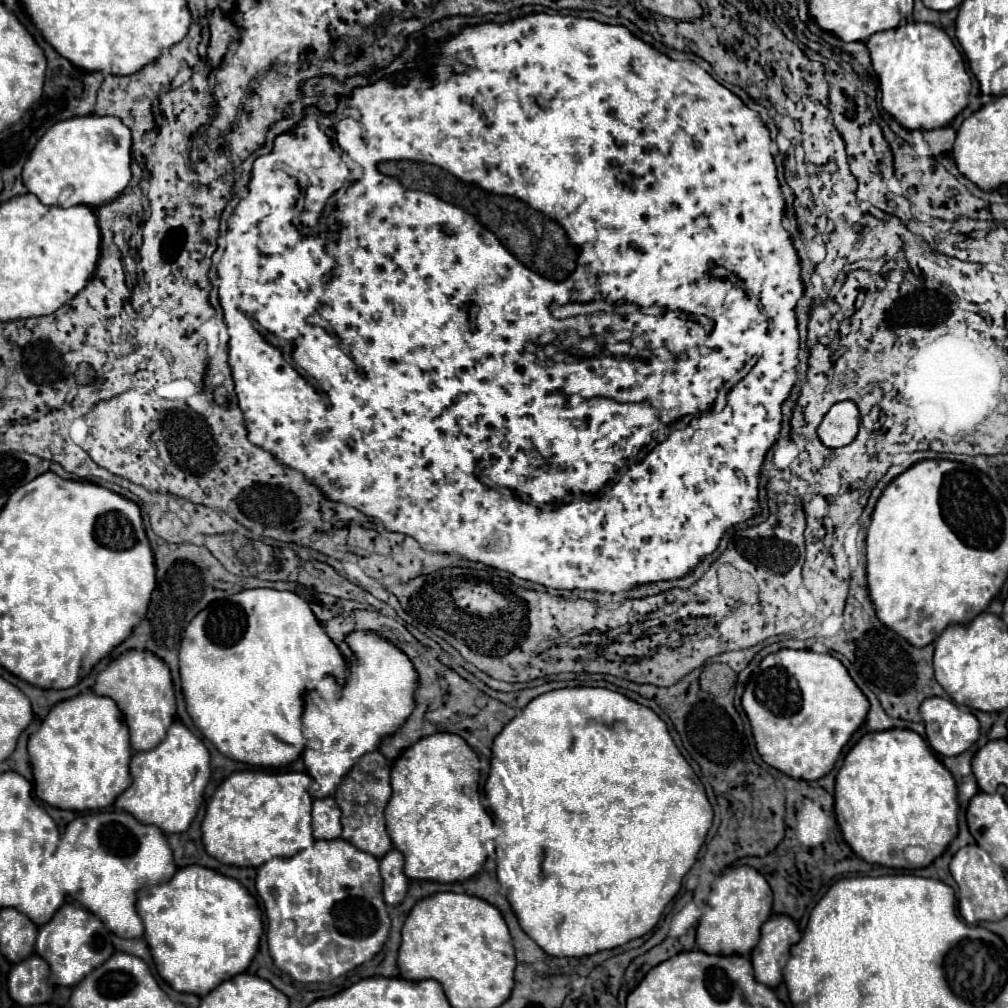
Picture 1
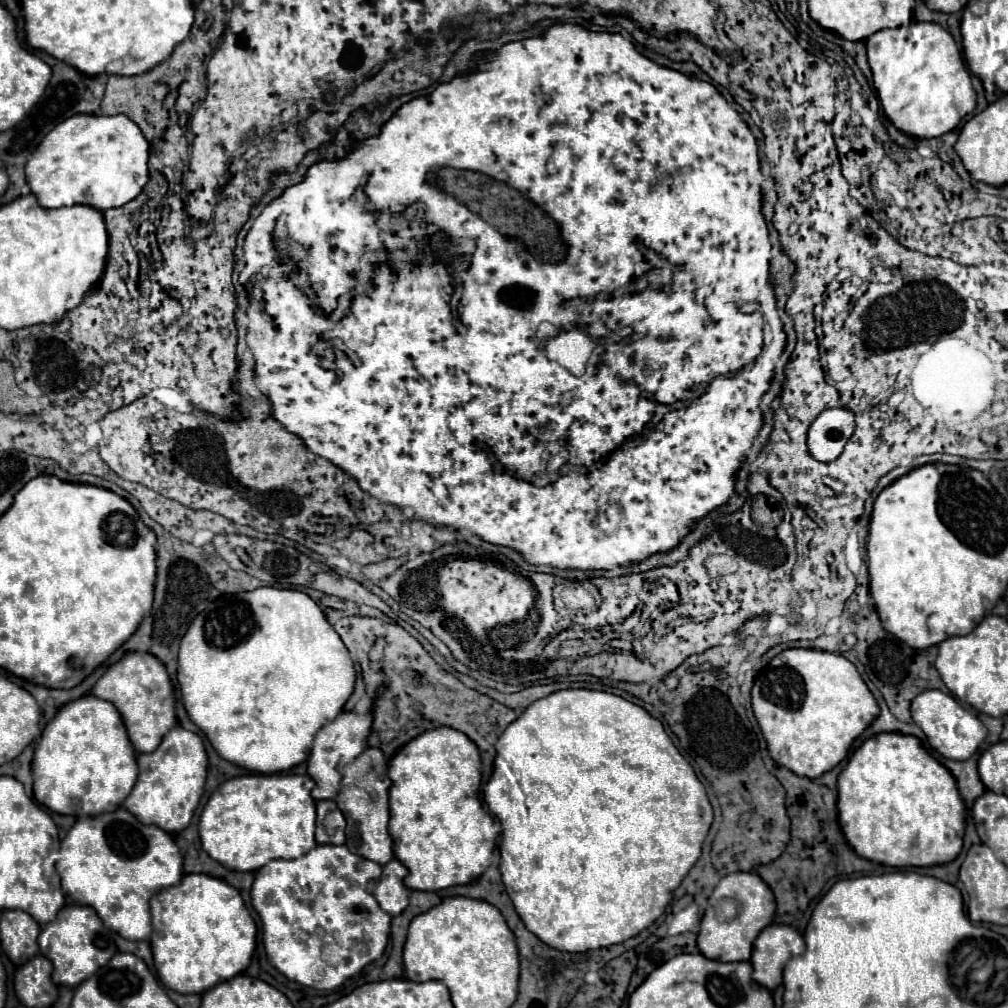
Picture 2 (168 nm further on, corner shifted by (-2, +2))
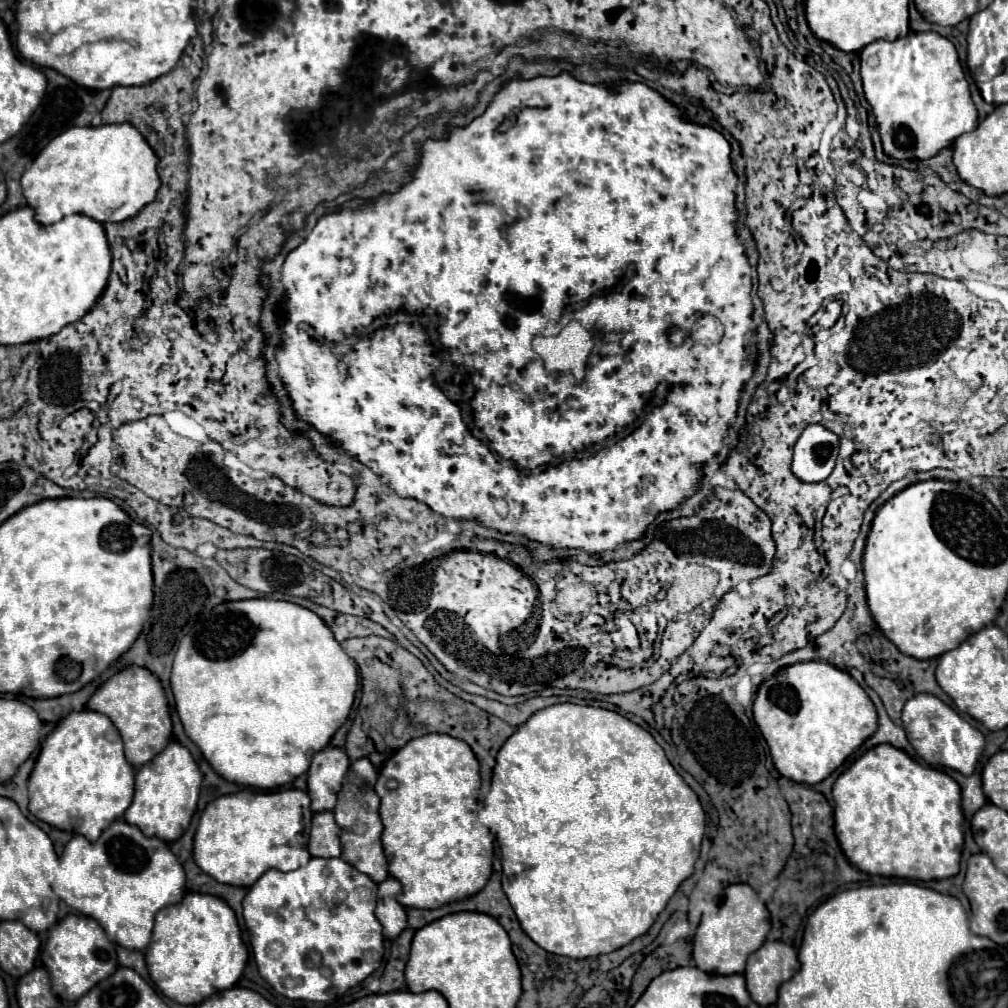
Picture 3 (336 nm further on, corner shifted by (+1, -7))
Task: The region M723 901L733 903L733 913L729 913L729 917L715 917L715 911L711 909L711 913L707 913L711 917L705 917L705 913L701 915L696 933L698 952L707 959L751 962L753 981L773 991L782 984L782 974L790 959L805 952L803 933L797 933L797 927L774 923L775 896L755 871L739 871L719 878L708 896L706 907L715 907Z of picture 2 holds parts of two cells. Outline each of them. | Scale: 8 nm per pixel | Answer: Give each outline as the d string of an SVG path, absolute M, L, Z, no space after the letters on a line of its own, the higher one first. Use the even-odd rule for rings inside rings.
M734 872L718 879L718 884L710 892L706 907L715 907L719 903L733 903L733 913L729 917L715 917L715 911L711 909L711 917L701 915L700 927L696 933L696 944L698 952L707 959L714 959L723 962L748 961L752 954L753 942L759 932L765 927L774 923L776 916L775 896L769 886L756 872Z
M773 923L753 942L750 962L752 979L768 991L782 984L782 974L791 958L802 955L806 945L797 927Z

